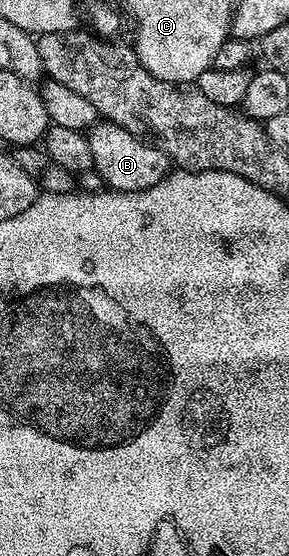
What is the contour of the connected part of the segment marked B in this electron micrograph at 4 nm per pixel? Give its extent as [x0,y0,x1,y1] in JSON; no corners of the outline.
[87,122,172,192]

